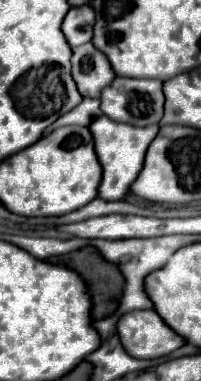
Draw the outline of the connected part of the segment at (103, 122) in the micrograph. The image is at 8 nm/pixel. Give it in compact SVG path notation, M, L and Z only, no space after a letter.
M100 115L92 125L90 131L94 135L94 149L98 153L100 165L104 169L102 173L102 183L100 183L100 197L104 197L106 201L116 201L116 199L124 199L126 193L130 191L132 181L136 181L136 177L140 175L140 169L144 167L144 157L148 151L150 141L156 139L156 133L160 131L158 125L148 125L148 127L132 127L132 125L124 125L124 123L116 123L110 121L108 117Z

